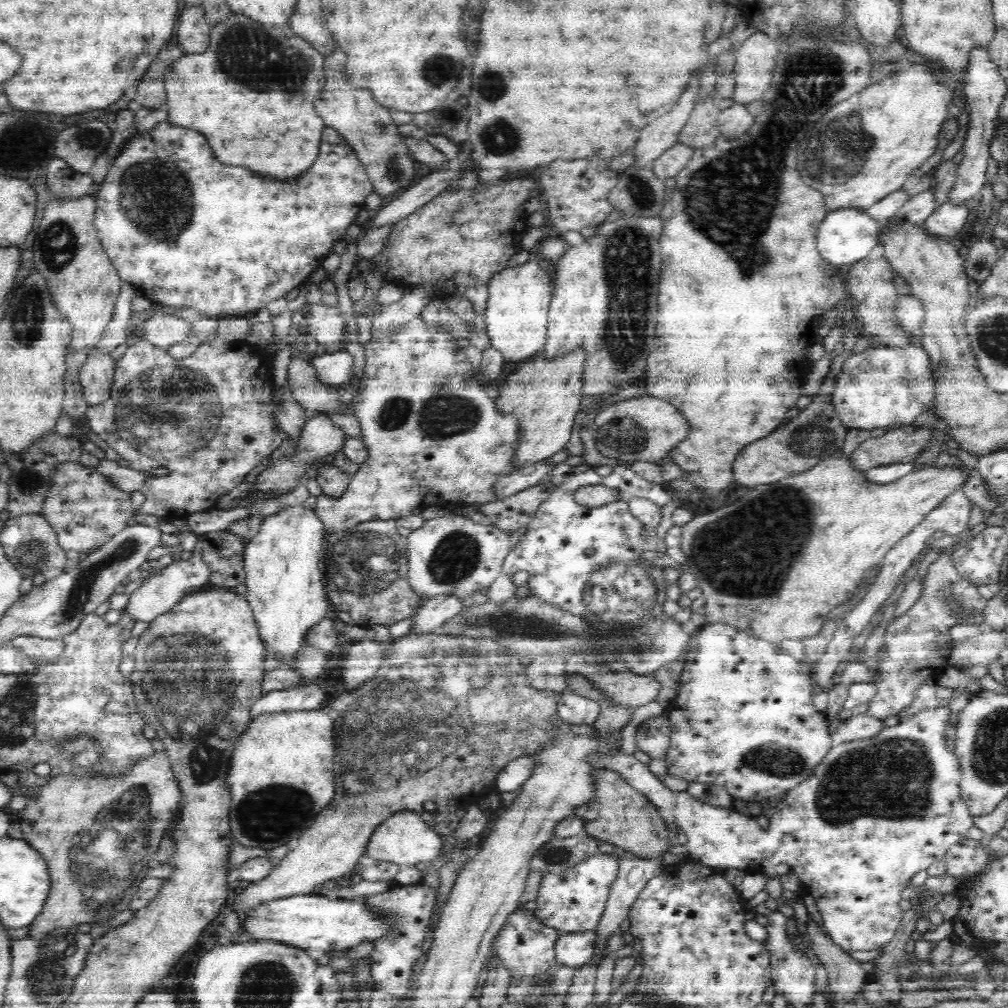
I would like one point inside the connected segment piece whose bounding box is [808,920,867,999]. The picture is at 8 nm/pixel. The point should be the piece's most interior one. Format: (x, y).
(845, 974)

